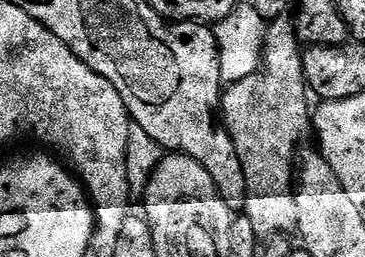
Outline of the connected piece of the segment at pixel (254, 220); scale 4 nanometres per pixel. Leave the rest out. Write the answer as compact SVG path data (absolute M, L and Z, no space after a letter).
M288 16L270 20L265 30L264 53L261 54L260 69L241 81L230 84L222 92L219 102L223 128L229 132L229 138L233 140L245 176L247 196L243 202L243 213L244 216L249 217L258 238L261 239L289 235L297 228L294 193L295 162L303 145L301 140L311 133L311 105L309 109L311 94L305 83L302 56L303 46L297 40L296 24Z

